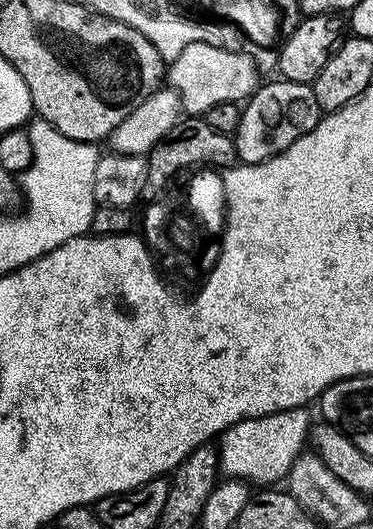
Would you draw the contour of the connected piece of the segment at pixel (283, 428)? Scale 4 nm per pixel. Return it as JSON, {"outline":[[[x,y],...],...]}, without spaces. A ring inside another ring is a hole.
{"outline":[[[292,407],[258,418],[243,419],[230,426],[218,439],[217,451],[220,457],[219,472],[225,478],[239,478],[256,483],[258,487],[272,487],[283,482],[294,461],[303,454],[307,446],[312,417],[303,407]]]}

